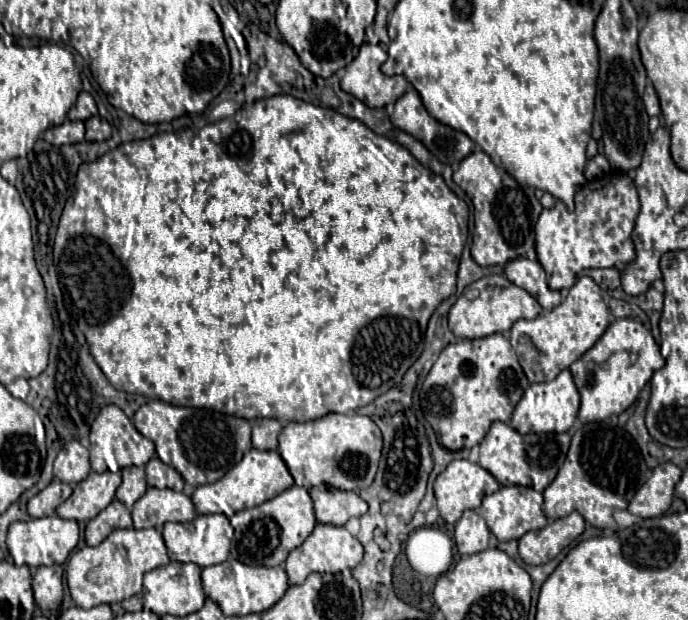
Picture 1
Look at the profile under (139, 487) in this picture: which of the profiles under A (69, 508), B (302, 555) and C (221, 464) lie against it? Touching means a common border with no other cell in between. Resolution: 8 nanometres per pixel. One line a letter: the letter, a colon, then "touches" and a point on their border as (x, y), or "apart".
A: touches (116, 490)
B: apart
C: apart

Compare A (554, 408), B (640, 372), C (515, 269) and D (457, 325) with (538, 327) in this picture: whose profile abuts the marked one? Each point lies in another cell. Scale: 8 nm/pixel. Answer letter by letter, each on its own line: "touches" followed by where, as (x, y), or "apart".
A: touches (551, 379)
B: touches (592, 346)
C: touches (554, 307)
D: touches (524, 318)

